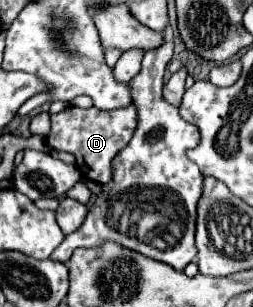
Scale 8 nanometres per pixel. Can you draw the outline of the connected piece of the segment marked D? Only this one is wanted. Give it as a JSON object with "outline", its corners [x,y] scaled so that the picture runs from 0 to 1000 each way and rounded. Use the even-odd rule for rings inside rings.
{"outline":[[[265,349],[257,362],[202,375],[202,433],[186,440],[186,472],[225,492],[265,492],[296,505],[296,537],[336,583],[383,596],[439,590],[439,518],[494,479],[494,466],[526,446],[542,414],[542,355],[494,349],[455,362],[399,362],[383,349],[312,355]]]}

